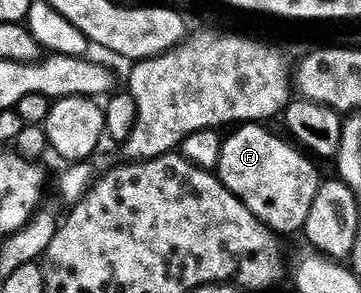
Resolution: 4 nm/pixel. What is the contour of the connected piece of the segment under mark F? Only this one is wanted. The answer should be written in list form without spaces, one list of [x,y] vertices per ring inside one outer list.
[[[247,122],[231,132],[234,133],[222,141],[222,153],[216,169],[222,185],[236,194],[236,198],[252,210],[254,217],[274,233],[301,233],[308,222],[320,183],[320,175],[314,169],[315,161],[299,151],[289,139],[286,141],[273,136],[261,123]]]

